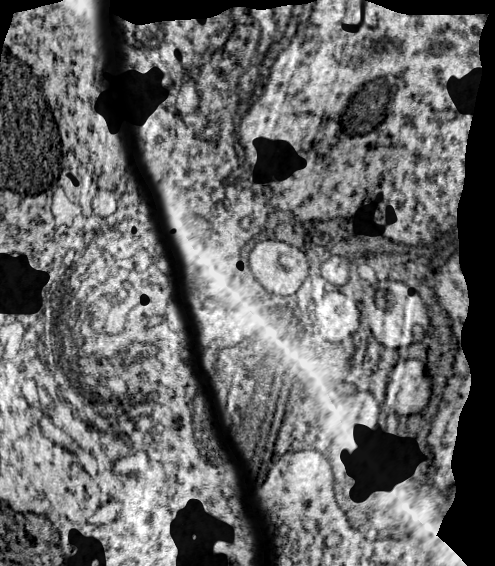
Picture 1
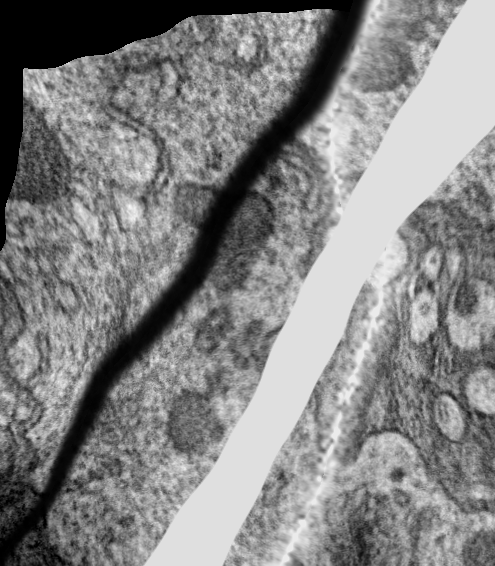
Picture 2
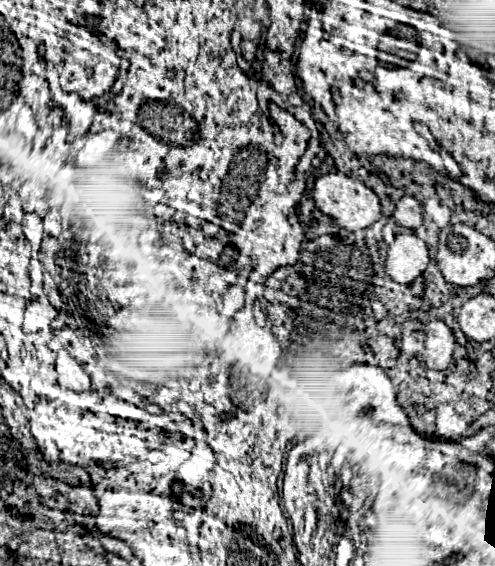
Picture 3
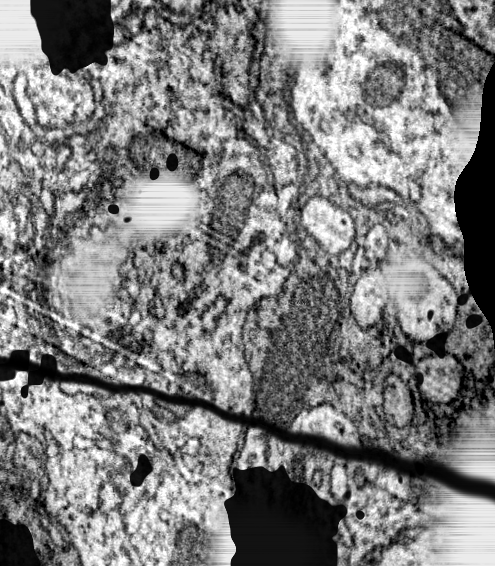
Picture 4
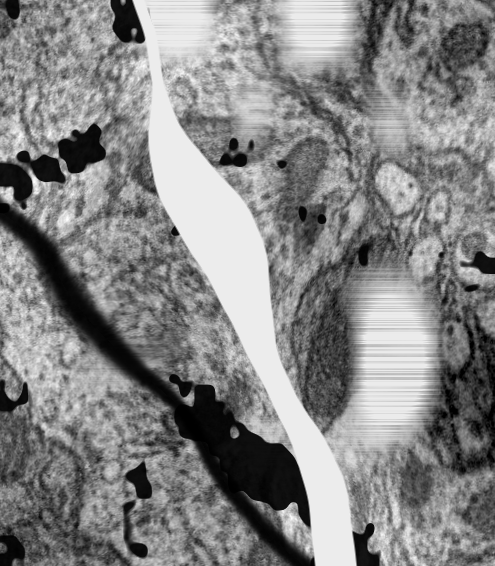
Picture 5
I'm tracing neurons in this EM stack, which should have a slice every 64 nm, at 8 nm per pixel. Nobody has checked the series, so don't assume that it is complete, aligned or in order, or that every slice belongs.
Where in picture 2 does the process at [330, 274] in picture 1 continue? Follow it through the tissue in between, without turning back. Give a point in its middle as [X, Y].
[431, 264]

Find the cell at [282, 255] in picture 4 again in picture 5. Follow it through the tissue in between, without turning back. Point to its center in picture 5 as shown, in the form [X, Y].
[355, 214]

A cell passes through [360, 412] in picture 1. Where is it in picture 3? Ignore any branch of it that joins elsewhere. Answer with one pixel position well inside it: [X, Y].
[439, 355]

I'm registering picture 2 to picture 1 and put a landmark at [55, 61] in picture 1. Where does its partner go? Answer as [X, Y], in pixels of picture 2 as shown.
[52, 94]

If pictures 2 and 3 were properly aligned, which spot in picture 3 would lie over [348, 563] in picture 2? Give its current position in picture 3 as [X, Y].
[330, 523]

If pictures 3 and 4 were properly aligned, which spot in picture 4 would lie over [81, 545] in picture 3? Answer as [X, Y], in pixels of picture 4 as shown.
[35, 514]

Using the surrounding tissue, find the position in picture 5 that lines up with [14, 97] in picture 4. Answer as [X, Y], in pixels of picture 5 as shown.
[24, 116]

